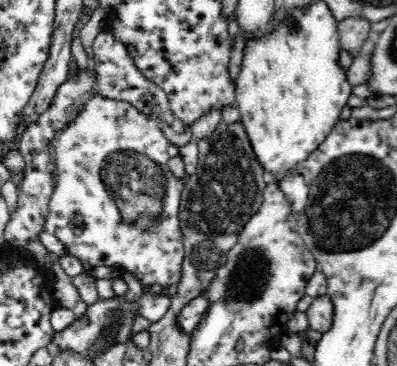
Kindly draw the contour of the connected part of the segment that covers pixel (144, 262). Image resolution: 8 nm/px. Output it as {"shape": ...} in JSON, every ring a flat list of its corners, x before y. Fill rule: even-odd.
{"shape":[[96,95,84,106,82,114,68,125,53,144,55,187,49,202,45,231,54,234,66,245,67,252,92,266,112,266,127,270,141,278,148,289,166,289,180,278,184,243,178,224,180,192,184,182,174,175,166,180,166,196,158,216,144,212,136,220,124,220,102,182,102,164,112,152,130,150,146,154,160,166,169,162,168,141,156,121,134,105,116,98]]}

